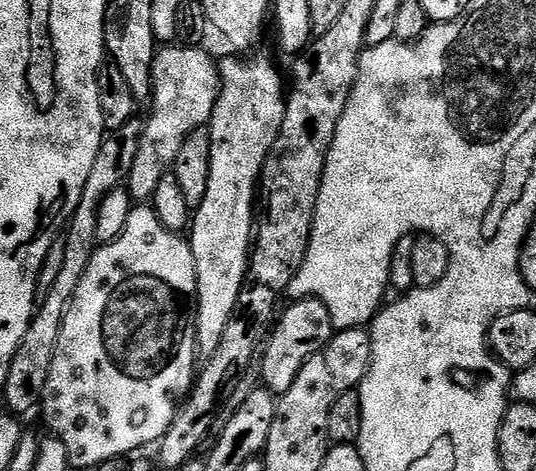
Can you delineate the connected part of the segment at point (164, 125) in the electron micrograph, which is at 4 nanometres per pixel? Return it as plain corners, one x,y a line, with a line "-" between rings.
164,46
157,51
156,60
152,64
152,113
142,124
138,154
134,154
134,166
130,170
126,187
128,195
136,202
151,201
154,190
158,190
158,182
169,175
172,165
178,158
178,150
182,150
182,142
194,130
205,127
212,119
212,111
220,98
220,69
217,61
200,46

